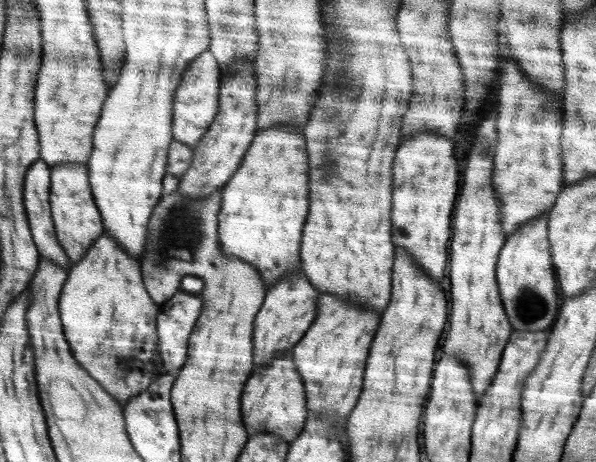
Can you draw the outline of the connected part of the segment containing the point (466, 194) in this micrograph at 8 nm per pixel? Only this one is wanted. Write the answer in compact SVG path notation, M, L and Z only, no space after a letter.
M498 109L487 111L483 120L474 130L472 147L466 156L467 167L463 176L463 192L459 193L459 204L454 217L454 236L451 239L451 272L448 272L448 295L451 299L451 318L448 332L445 334L441 354L459 357L471 364L471 376L475 376L475 392L479 392L479 400L489 390L501 366L506 344L513 335L513 325L509 323L503 301L497 285L496 266L498 256L506 243L506 233L502 228L501 201L493 189L493 158L498 146Z

